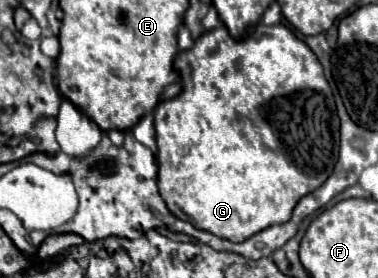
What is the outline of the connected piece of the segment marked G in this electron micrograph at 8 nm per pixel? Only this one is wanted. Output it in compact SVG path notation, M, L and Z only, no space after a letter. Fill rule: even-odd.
M257 24L253 36L247 40L241 40L241 42L233 40L225 26L217 26L213 30L203 32L189 50L181 52L175 60L175 68L181 72L183 90L179 96L161 102L155 108L157 186L159 186L159 194L161 194L163 202L167 204L169 212L181 220L191 222L199 230L207 230L207 232L211 232L219 238L227 238L231 242L243 242L273 224L287 222L291 218L295 204L303 196L317 190L331 176L333 166L339 156L339 116L337 116L337 108L335 108L335 98L333 98L333 90L323 74L323 66L319 64L313 50L283 24L275 24L275 26ZM189 52L195 54L195 58L197 58L195 62L187 62Z

